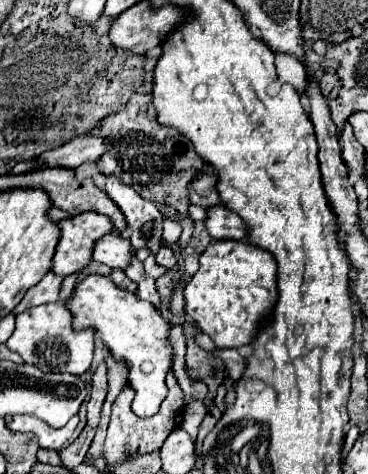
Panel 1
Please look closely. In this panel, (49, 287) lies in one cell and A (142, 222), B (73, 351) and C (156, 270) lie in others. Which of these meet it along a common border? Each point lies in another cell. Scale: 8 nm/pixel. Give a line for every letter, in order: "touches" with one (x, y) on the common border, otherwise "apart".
A: apart
B: touches (37, 305)
C: apart

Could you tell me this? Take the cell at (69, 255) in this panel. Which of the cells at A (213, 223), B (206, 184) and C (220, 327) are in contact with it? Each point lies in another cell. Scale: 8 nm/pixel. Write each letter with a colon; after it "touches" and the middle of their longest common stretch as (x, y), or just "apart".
A: apart
B: apart
C: apart

